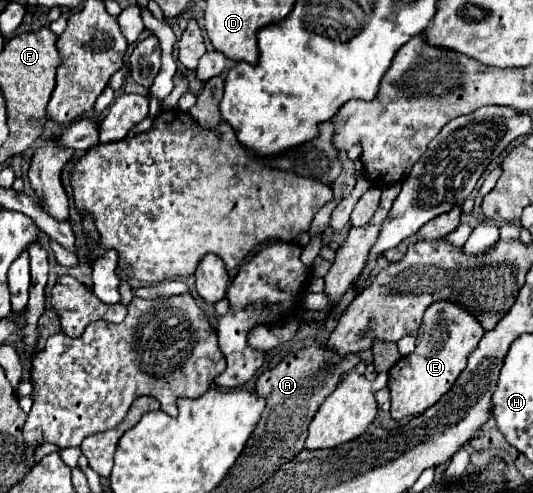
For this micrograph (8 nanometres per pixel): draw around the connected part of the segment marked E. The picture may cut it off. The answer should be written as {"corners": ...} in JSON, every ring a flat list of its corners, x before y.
{"corners":[[436,301,426,313,418,329,414,353,396,361,388,371,388,389,392,401,392,419,404,419,408,415,420,415,432,407,458,379,468,363,468,355,478,347,484,329,468,309,456,305,454,301]]}

